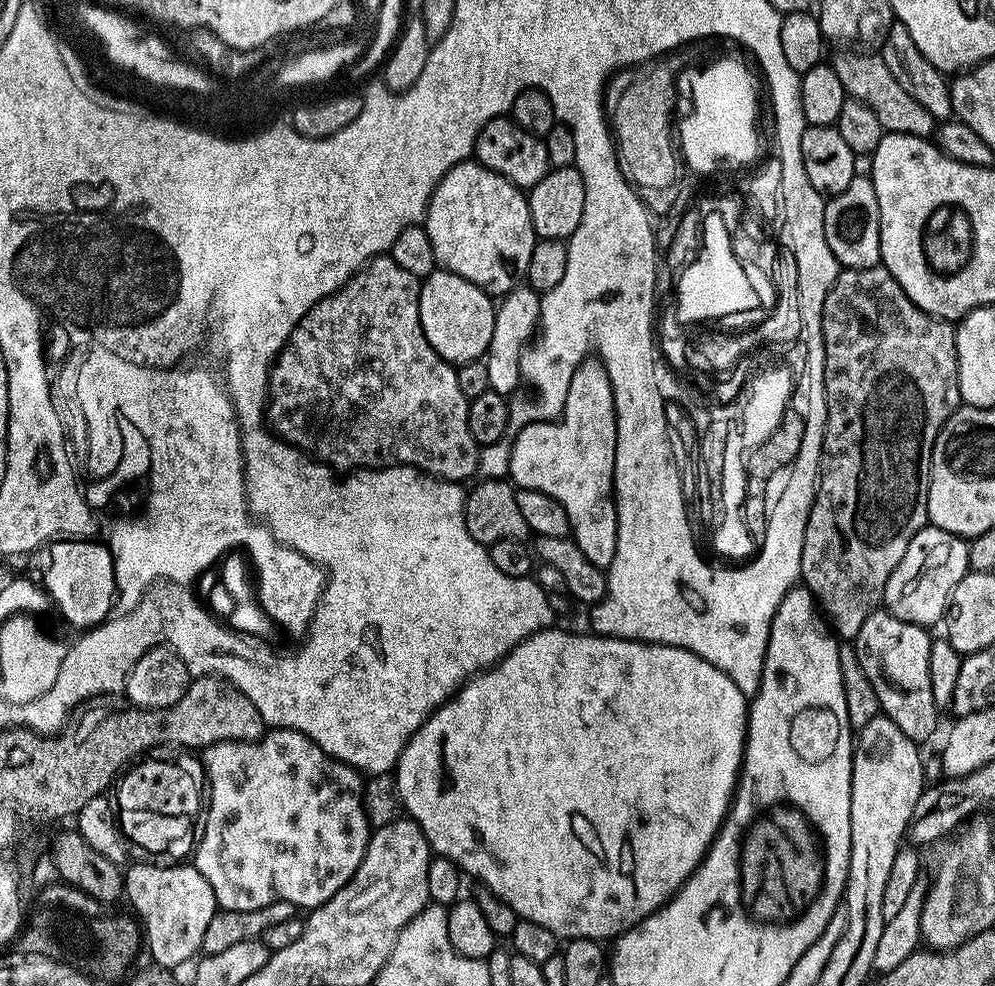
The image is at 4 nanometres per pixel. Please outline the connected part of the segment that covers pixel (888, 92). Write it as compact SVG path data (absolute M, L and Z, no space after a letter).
M842 50L832 65L835 74L841 79L845 95L849 99L862 101L871 107L878 117L884 130L889 133L904 133L907 136L931 137L936 128L936 121L924 106L919 105L914 98L907 94L899 85L881 53L858 54L856 50Z

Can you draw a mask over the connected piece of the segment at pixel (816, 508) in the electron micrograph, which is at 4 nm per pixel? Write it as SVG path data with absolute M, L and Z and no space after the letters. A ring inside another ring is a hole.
M883 266L874 268L844 268L840 270L834 286L825 293L826 304L822 306L822 338L826 358L824 359L824 393L826 394L826 422L824 423L824 441L820 451L820 467L816 482L816 497L806 522L806 530L802 534L802 560L800 561L800 580L803 587L810 590L827 623L834 629L841 641L855 641L858 630L862 630L862 622L870 618L870 614L881 607L884 598L884 587L890 582L890 574L894 574L894 566L902 562L902 554L906 554L906 546L928 524L928 487L932 473L932 451L934 442L942 430L942 426L961 407L960 387L958 386L958 346L956 345L956 329L953 321L940 320L922 311L898 286L898 282Z

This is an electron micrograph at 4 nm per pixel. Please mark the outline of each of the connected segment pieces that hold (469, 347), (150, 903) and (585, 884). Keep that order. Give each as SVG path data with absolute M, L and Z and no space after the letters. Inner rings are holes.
M437 270L423 277L420 286L420 317L426 342L453 366L481 359L494 338L497 305L493 297L476 284L453 272Z
M136 862L131 866L132 869L124 872L126 900L136 907L135 915L142 925L147 951L148 948L152 951L151 959L171 970L176 968L175 964L191 961L201 951L202 934L206 934L210 918L214 918L218 910L210 882L206 882L199 870L188 862L167 866Z
M559 626L542 628L530 638L523 640L518 646L514 646L514 650L510 650L496 665L477 672L464 685L457 688L455 696L437 708L431 718L408 739L408 745L404 747L396 763L394 779L396 794L400 797L403 811L415 820L417 826L422 830L422 834L428 839L429 849L435 855L445 856L447 860L454 862L465 877L477 876L480 879L479 883L483 887L489 888L498 898L502 898L502 902L506 902L506 906L510 906L516 911L519 919L538 922L538 926L546 926L546 930L550 930L557 938L563 938L565 941L590 938L608 942L624 932L630 931L636 924L641 924L646 917L667 904L676 895L677 890L687 882L692 871L703 862L704 855L716 840L716 835L719 834L720 826L724 823L724 818L734 799L736 782L740 778L740 770L744 763L744 738L748 734L750 704L742 694L742 690L738 690L738 686L734 686L734 682L723 670L718 666L710 666L710 662L698 658L698 654L694 654L690 650L665 644L646 644L642 640L619 640L613 636L587 635L583 636L580 632L563 632Z

